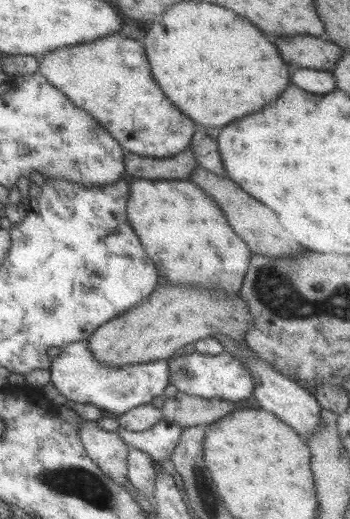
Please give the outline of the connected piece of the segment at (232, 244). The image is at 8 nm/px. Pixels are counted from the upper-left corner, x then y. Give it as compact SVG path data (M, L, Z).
M137 179L130 184L126 213L157 272L169 282L219 288L229 296L239 292L247 274L250 248L200 186L189 180Z

